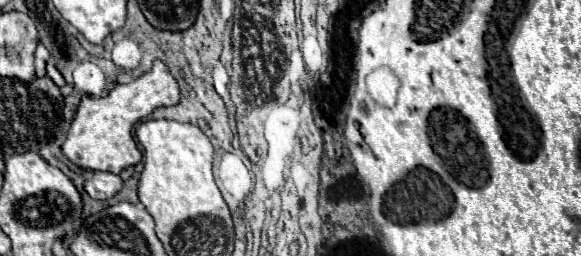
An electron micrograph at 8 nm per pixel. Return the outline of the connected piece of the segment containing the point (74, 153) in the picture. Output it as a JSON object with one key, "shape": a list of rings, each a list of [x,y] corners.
{"shape":[[[156,60],[152,70],[128,84],[116,84],[106,98],[84,96],[62,146],[64,154],[84,170],[120,174],[124,168],[136,166],[142,152],[134,140],[134,124],[150,116],[160,106],[176,106],[180,102],[178,80],[170,74],[162,60]]]}

